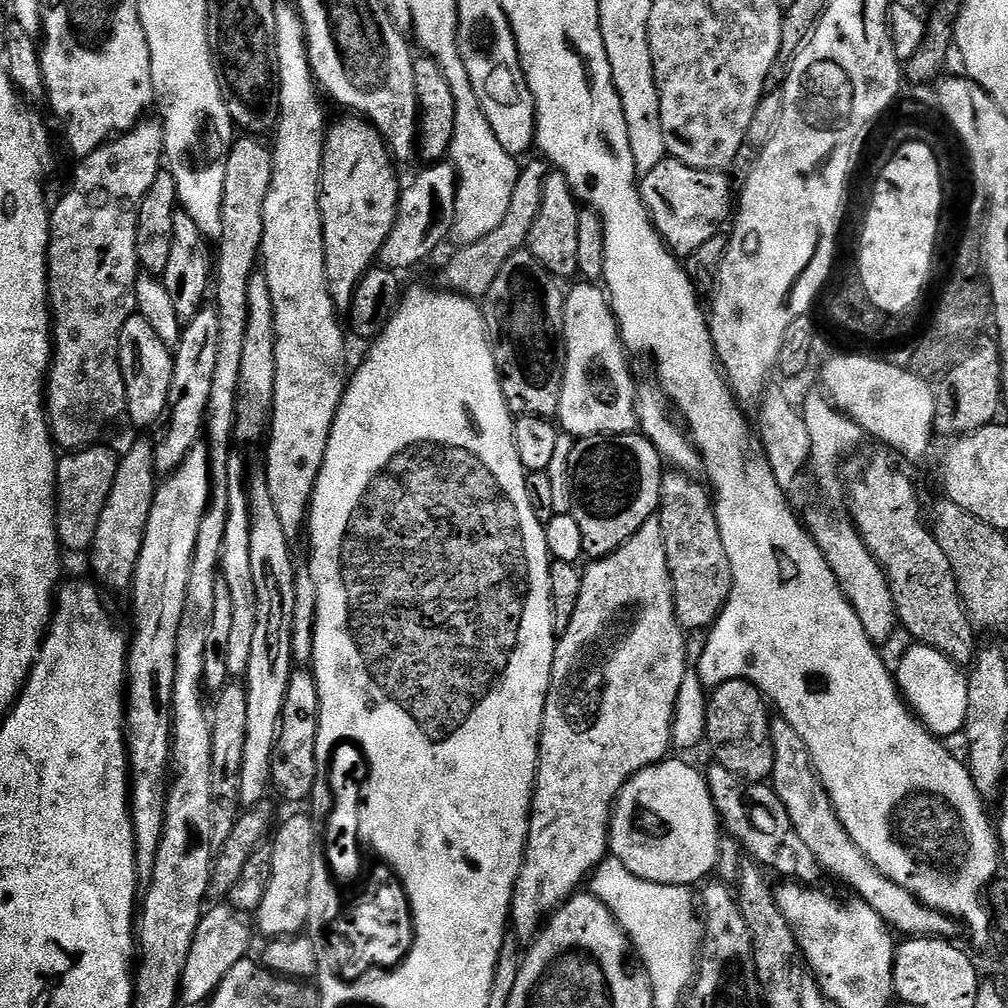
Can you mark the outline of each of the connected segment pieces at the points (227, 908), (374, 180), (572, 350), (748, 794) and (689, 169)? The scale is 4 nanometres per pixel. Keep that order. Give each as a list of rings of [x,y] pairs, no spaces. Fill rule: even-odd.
[[[216,902],[212,905],[212,909],[209,907],[201,915],[194,942],[190,946],[190,955],[186,957],[186,970],[180,983],[180,999],[185,1005],[207,1005],[218,990],[222,978],[226,978],[226,974],[234,970],[239,960],[249,955],[248,947],[252,944],[254,928],[245,913],[239,912],[227,902]]]
[[[345,115],[345,120],[340,120],[336,125],[327,129],[324,137],[324,159],[320,162],[320,217],[322,218],[322,238],[324,239],[324,261],[326,262],[326,278],[328,279],[328,289],[332,295],[337,309],[347,310],[352,304],[352,295],[358,286],[358,282],[362,282],[362,278],[368,272],[369,268],[377,263],[380,251],[382,250],[382,242],[386,242],[386,238],[390,234],[390,230],[396,221],[396,205],[400,203],[400,193],[402,184],[396,181],[396,172],[392,169],[394,165],[394,157],[388,151],[388,145],[385,144],[380,136],[379,130],[367,120],[355,115]]]
[[[579,282],[571,289],[567,289],[564,297],[564,381],[562,382],[562,398],[560,399],[560,410],[558,413],[558,424],[565,433],[573,438],[581,436],[621,436],[623,432],[636,432],[638,421],[636,419],[636,401],[638,399],[638,387],[636,380],[632,377],[632,368],[628,365],[630,353],[624,347],[624,340],[620,336],[620,323],[612,312],[612,301],[605,289],[596,282]]]
[[[718,763],[709,764],[709,768],[706,768],[708,789],[727,835],[733,836],[741,849],[769,873],[777,872],[784,876],[780,878],[788,882],[815,885],[816,879],[822,876],[818,858],[814,858],[810,846],[806,846],[798,830],[794,830],[794,822],[790,822],[790,814],[786,814],[786,806],[776,791],[767,783],[738,778],[738,774],[733,774]]]
[[[665,158],[662,162],[658,162],[658,166],[654,166],[654,170],[643,173],[639,181],[640,197],[648,207],[649,214],[652,215],[652,225],[656,227],[656,233],[677,257],[687,258],[704,242],[714,238],[716,233],[724,228],[724,223],[725,225],[729,223],[734,212],[734,188],[732,192],[732,184],[724,176],[727,175],[723,171],[698,170],[694,166],[686,166],[681,160],[671,158]]]

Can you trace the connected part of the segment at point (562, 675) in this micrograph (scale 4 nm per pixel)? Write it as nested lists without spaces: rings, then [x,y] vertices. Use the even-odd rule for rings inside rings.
[[[653,518],[647,520],[647,522],[631,536],[626,543],[624,543],[617,552],[611,552],[609,556],[604,556],[600,560],[591,561],[583,569],[582,572],[582,594],[578,598],[578,610],[574,610],[574,618],[570,618],[570,626],[567,630],[559,633],[556,641],[556,653],[554,654],[554,666],[552,667],[552,681],[550,682],[550,690],[548,691],[548,697],[544,703],[544,717],[542,718],[542,730],[540,731],[540,757],[536,763],[536,792],[532,795],[532,813],[530,814],[530,826],[528,827],[528,841],[524,847],[524,861],[520,867],[520,873],[516,879],[516,885],[512,891],[512,911],[510,913],[510,928],[515,933],[517,939],[520,942],[531,942],[536,939],[536,933],[540,931],[544,926],[545,920],[552,915],[556,909],[561,908],[563,904],[570,899],[570,897],[577,895],[580,883],[587,881],[591,873],[595,872],[597,866],[602,863],[605,858],[609,855],[610,849],[608,846],[608,827],[612,825],[612,810],[616,807],[616,799],[620,797],[620,791],[626,786],[626,782],[630,778],[634,778],[634,774],[638,774],[642,770],[646,770],[650,766],[660,763],[661,760],[665,759],[669,755],[670,749],[672,748],[672,719],[676,713],[676,699],[678,698],[678,690],[682,690],[682,682],[685,676],[689,675],[690,672],[690,660],[688,664],[688,644],[684,641],[686,637],[685,629],[680,627],[678,618],[676,617],[676,607],[674,606],[674,594],[672,593],[672,579],[668,573],[668,567],[666,566],[666,546],[662,542],[662,526],[660,525],[659,519]]]

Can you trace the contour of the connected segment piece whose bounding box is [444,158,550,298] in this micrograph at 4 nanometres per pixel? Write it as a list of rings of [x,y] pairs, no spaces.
[[[535,159],[521,167],[514,194],[510,194],[510,207],[506,210],[506,218],[502,218],[500,225],[490,230],[486,238],[478,238],[478,242],[457,247],[457,252],[449,258],[444,280],[451,291],[469,298],[487,296],[490,286],[494,286],[494,278],[498,278],[498,270],[506,266],[506,258],[510,258],[527,245],[534,218],[538,218],[538,209],[542,206],[544,179],[550,171],[549,165],[543,159]]]

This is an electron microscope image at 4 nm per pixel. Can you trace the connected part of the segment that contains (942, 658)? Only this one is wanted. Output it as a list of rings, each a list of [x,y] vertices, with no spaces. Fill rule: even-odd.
[[[919,642],[911,646],[913,648],[905,650],[900,665],[895,665],[894,668],[896,686],[900,689],[900,695],[933,736],[959,737],[963,733],[966,722],[966,702],[970,702],[965,669],[950,658],[946,658],[946,654],[930,646]]]

